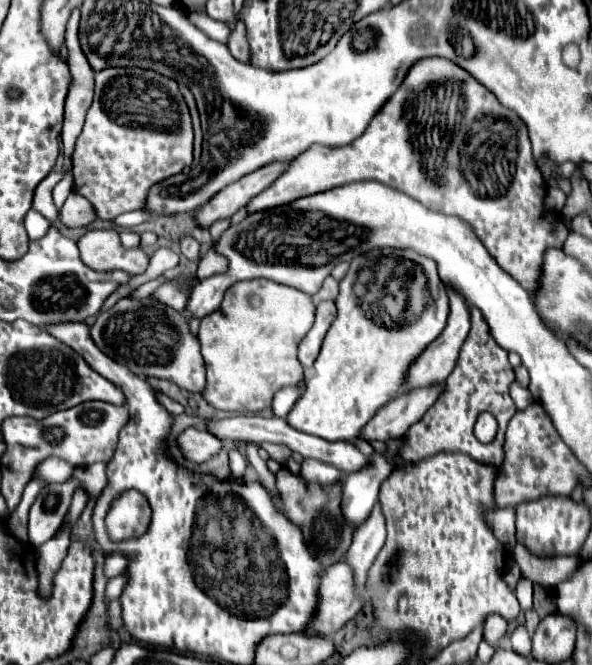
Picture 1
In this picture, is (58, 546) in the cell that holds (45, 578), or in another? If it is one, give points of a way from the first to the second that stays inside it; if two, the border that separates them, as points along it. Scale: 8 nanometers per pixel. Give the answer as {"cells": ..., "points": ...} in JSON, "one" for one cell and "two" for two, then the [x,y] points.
{"cells":"one","points":[[49,562]]}

